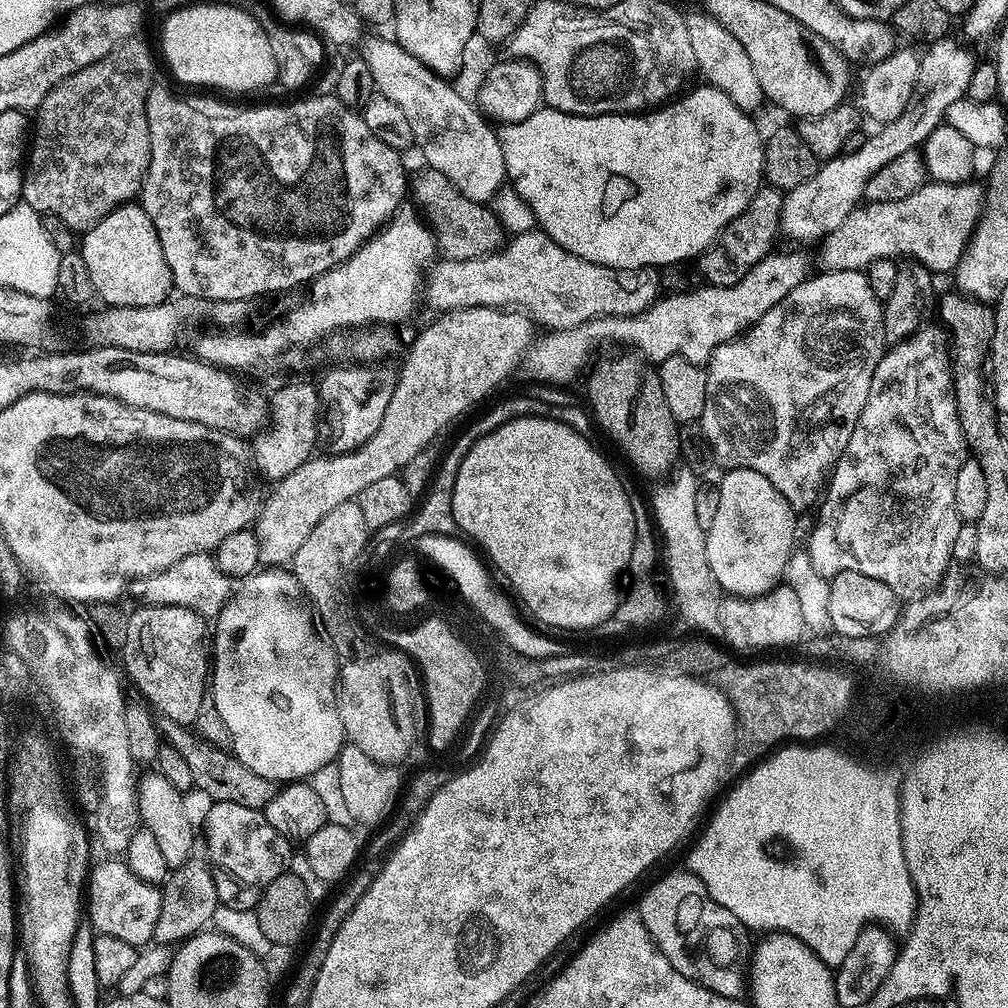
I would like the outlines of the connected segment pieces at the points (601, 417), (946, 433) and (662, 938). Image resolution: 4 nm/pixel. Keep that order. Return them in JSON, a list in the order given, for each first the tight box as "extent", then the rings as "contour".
[{"extent":[588,356,680,477],"contour":[[[616,356],[591,369],[592,377],[588,380],[591,411],[595,423],[608,431],[609,438],[642,475],[667,477],[667,472],[680,460],[680,430],[674,414],[666,407],[656,368],[633,356]]]},{"extent":[806,323,966,602],"contour":[[[925,323],[902,343],[891,345],[878,362],[858,426],[826,484],[828,521],[806,545],[814,570],[822,575],[831,578],[842,570],[858,570],[886,582],[904,602],[931,592],[944,579],[962,527],[954,506],[954,481],[964,465],[966,445],[952,385],[950,340],[943,327],[933,324]]]},{"extent":[638,872,745,1000],"contour":[[[672,872],[654,881],[645,890],[638,911],[649,938],[678,974],[731,1000],[737,999],[743,988],[745,991],[745,973],[743,976],[738,969],[728,968],[740,952],[740,940],[736,937],[738,922],[726,906],[718,906],[718,902],[710,898],[706,886],[693,872]]]}]

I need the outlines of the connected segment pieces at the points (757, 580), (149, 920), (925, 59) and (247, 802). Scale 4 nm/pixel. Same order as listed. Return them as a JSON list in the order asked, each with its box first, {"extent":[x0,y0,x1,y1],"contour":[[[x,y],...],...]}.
[{"extent":[706,468,797,597],"contour":[[[730,468],[718,481],[718,510],[714,522],[706,529],[706,558],[716,583],[729,597],[761,596],[777,587],[784,580],[784,572],[794,551],[792,543],[796,540],[797,513],[793,512],[790,502],[774,490],[770,478],[762,478],[758,470],[749,468]]]},{"extent":[86,858,161,950],"contour":[[[104,858],[91,865],[86,881],[86,916],[99,934],[110,934],[130,942],[137,950],[153,943],[154,925],[158,922],[161,889],[132,873],[120,858]]]},{"extent":[780,38,978,242],"contour":[[[953,38],[933,40],[920,56],[918,78],[914,82],[914,94],[910,94],[910,102],[906,102],[906,110],[894,118],[894,122],[883,125],[869,140],[864,140],[856,149],[845,151],[839,156],[825,160],[814,174],[802,186],[791,189],[784,197],[780,230],[792,240],[813,240],[819,242],[830,235],[846,214],[850,214],[864,200],[866,182],[886,166],[886,162],[898,158],[898,154],[906,154],[911,148],[919,149],[929,138],[936,127],[945,123],[944,115],[950,105],[965,99],[970,86],[970,74],[974,74],[978,63],[958,41]]]},{"extent":[158,719,278,809],"contour":[[[161,719],[158,724],[159,735],[172,745],[183,760],[190,765],[194,777],[194,785],[201,788],[209,797],[209,801],[238,802],[238,806],[264,809],[278,791],[277,781],[262,778],[262,774],[254,774],[250,766],[246,766],[238,757],[232,755],[227,747],[209,744],[201,740],[191,727],[173,720]]]}]

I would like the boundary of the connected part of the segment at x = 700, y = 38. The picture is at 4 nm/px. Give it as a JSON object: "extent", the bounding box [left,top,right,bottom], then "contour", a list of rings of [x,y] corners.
{"extent":[684,10,765,114],"contour":[[[703,10],[688,12],[684,17],[686,30],[690,33],[690,42],[694,46],[694,58],[699,75],[705,76],[707,83],[713,88],[722,90],[730,102],[737,104],[744,112],[756,114],[760,104],[765,103],[762,82],[758,82],[758,74],[754,74],[754,66],[750,62],[746,50],[742,50],[742,42],[719,24],[716,19]]]}

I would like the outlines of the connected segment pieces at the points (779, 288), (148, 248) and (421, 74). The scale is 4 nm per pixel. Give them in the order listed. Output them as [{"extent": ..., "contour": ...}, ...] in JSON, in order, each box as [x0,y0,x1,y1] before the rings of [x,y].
[{"extent":[526,250,809,384],"contour":[[[776,250],[762,258],[762,262],[734,286],[703,286],[689,292],[676,292],[673,296],[664,294],[636,316],[598,316],[573,328],[545,331],[544,337],[541,340],[539,337],[526,352],[528,372],[544,384],[568,384],[584,367],[589,367],[592,351],[603,340],[633,344],[640,348],[639,355],[648,362],[681,356],[695,364],[707,365],[713,350],[747,332],[766,310],[778,306],[794,286],[802,283],[809,272],[807,262],[798,253]]]},{"extent":[78,202,173,308],"contour":[[[129,202],[106,214],[102,222],[83,233],[78,251],[86,262],[96,296],[104,299],[105,305],[116,308],[158,306],[173,295],[172,275],[162,254],[162,242],[158,242],[158,234],[139,203]]]},{"extent":[361,38,505,203],"contour":[[[378,38],[368,39],[361,52],[362,58],[371,68],[377,93],[390,99],[401,107],[402,114],[409,120],[410,130],[414,133],[413,143],[424,156],[423,160],[440,174],[445,174],[450,182],[466,197],[472,201],[487,203],[500,190],[505,183],[505,158],[502,157],[502,148],[497,131],[490,128],[491,123],[482,112],[456,92],[454,86],[443,77],[432,72],[424,63],[414,58],[404,47],[392,39]]]}]

